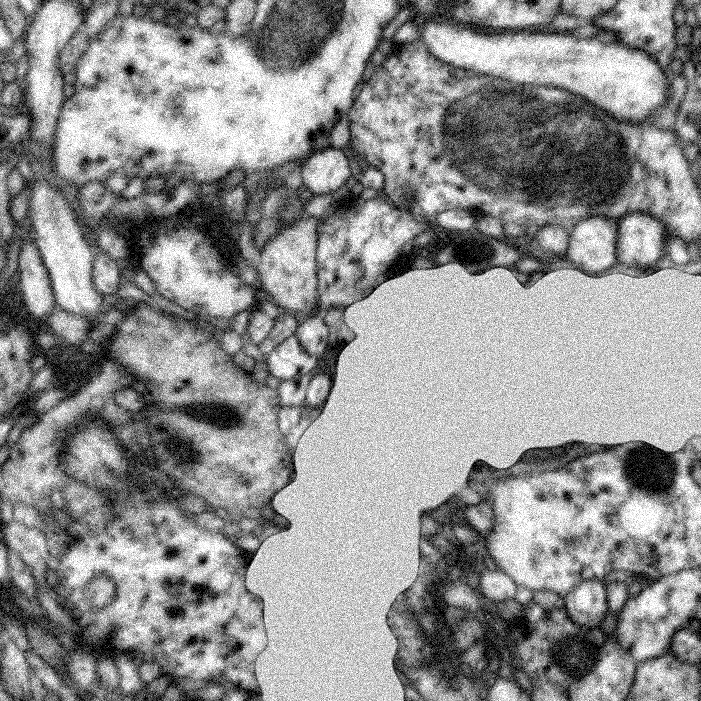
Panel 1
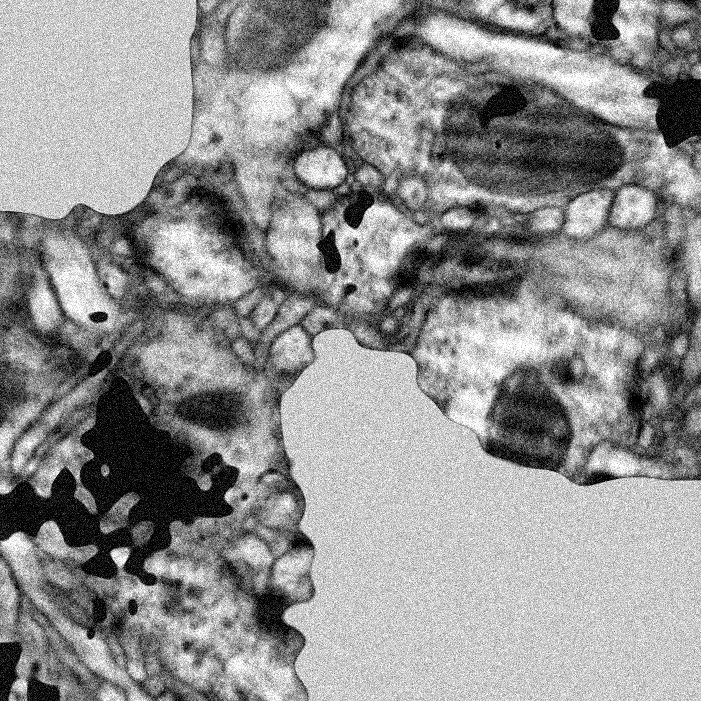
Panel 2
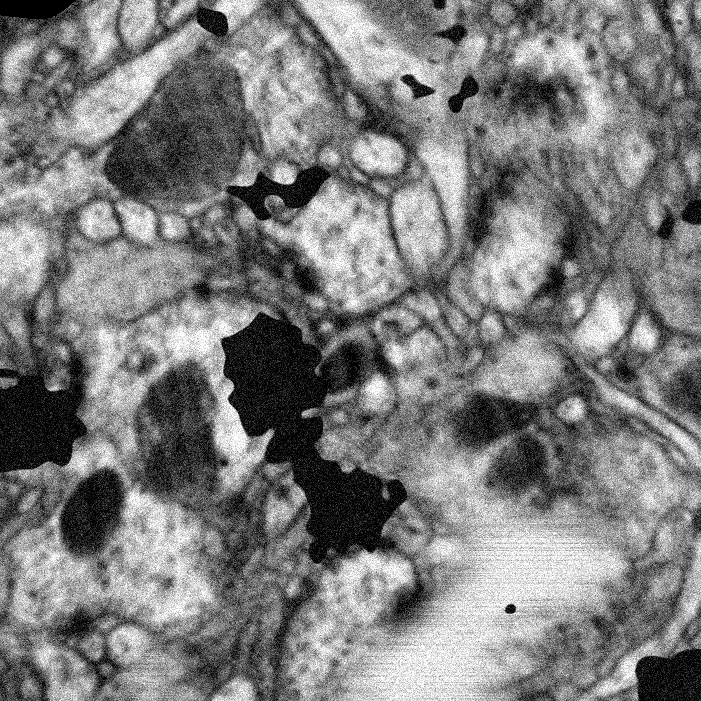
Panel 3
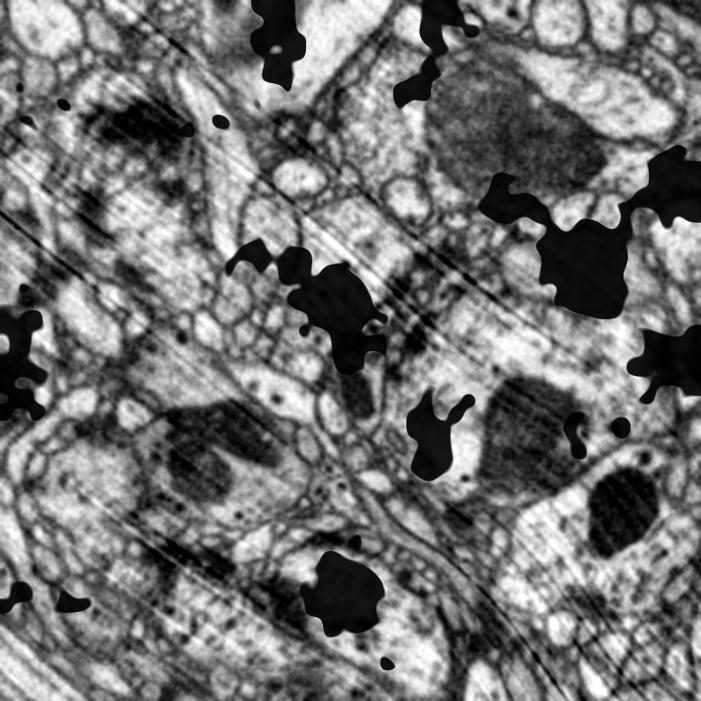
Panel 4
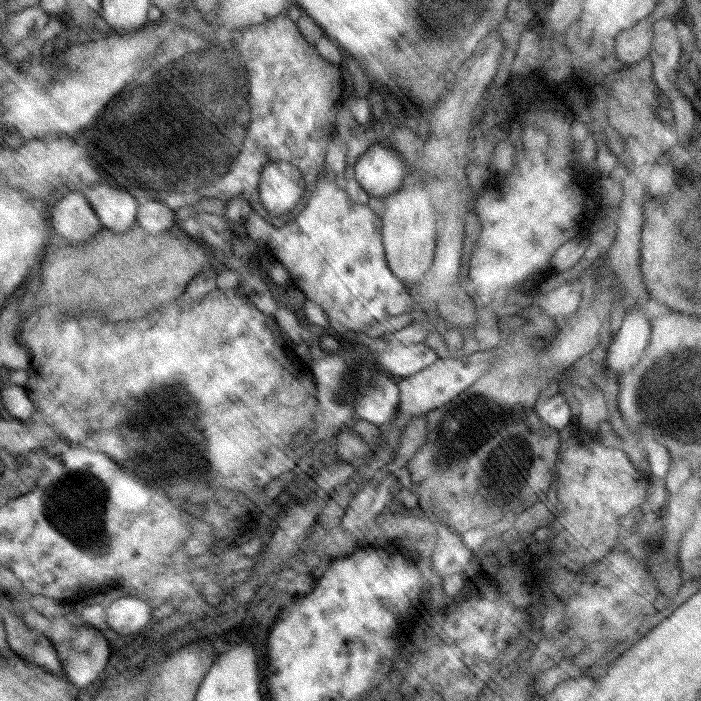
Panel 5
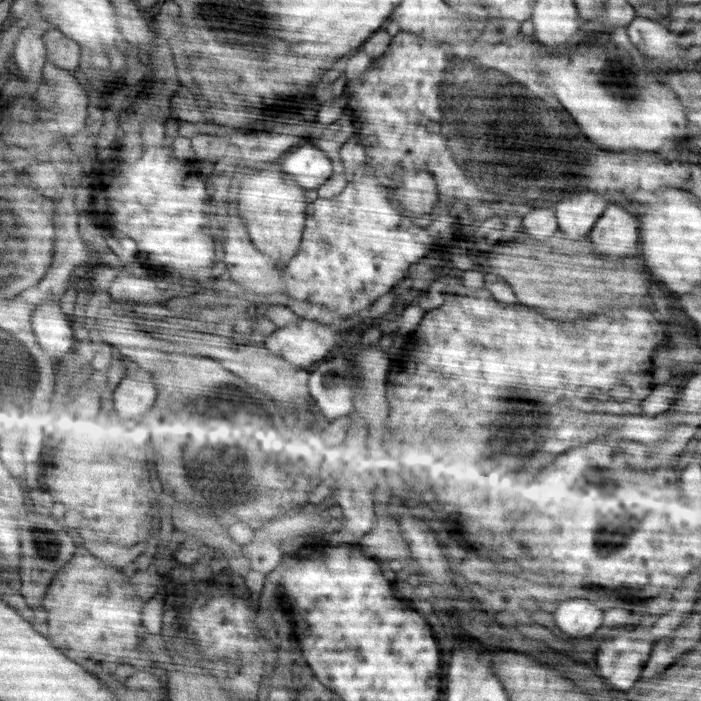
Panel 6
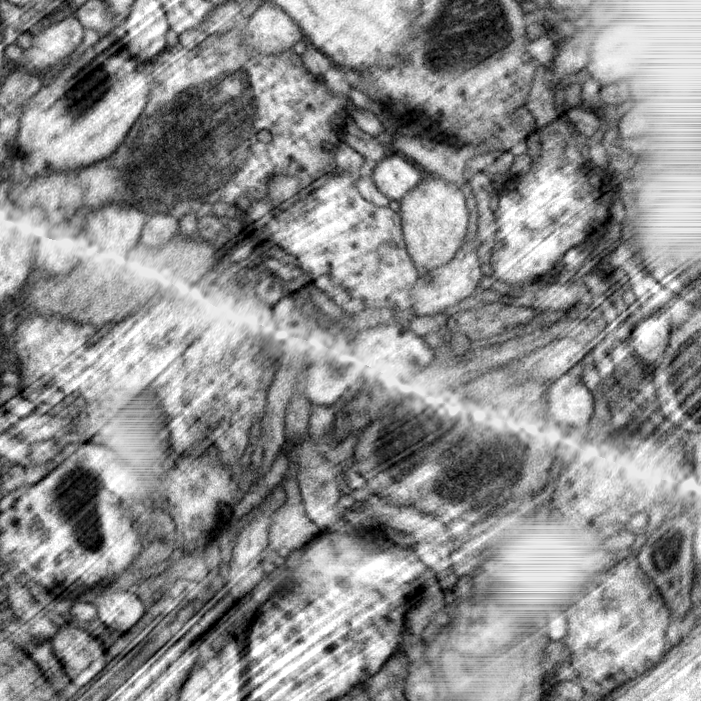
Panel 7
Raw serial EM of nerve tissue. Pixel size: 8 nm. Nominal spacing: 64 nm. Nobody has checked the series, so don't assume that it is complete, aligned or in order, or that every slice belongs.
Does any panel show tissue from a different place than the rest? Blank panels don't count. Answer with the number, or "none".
none

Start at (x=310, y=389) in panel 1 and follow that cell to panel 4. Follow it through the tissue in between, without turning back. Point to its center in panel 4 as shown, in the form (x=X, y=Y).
(x=333, y=419)

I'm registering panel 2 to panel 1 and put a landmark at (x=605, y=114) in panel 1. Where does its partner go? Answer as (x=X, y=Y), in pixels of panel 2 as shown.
(x=591, y=118)

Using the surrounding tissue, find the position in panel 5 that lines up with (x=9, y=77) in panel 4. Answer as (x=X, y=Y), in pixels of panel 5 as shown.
(x=665, y=43)

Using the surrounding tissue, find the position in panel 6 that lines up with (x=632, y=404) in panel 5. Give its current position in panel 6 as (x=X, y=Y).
(x=40, y=386)

